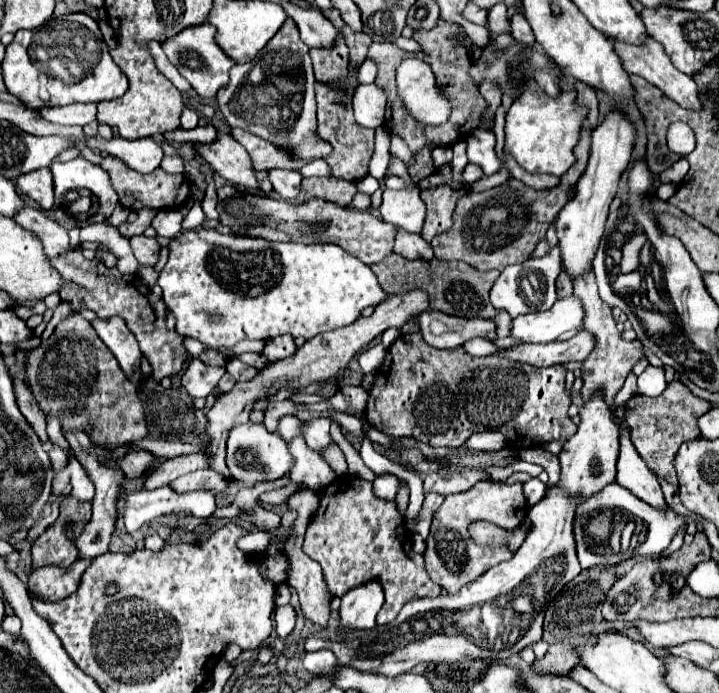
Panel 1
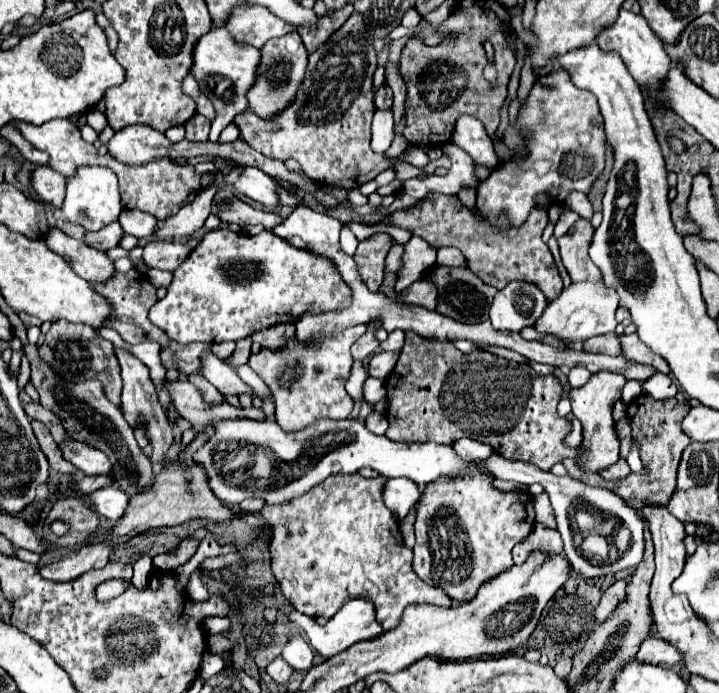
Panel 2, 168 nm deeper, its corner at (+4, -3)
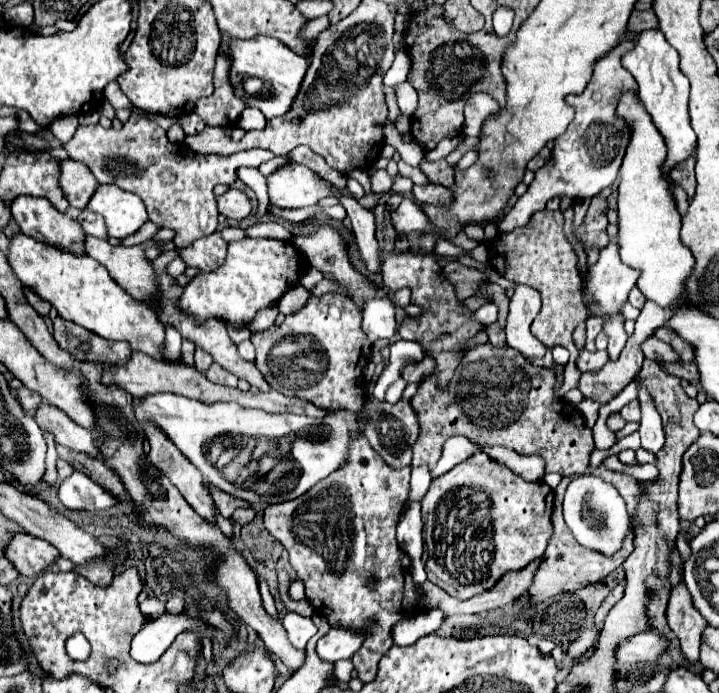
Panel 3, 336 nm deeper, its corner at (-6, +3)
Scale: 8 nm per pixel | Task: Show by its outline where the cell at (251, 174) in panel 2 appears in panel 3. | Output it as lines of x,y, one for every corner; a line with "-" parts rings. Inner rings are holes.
286,164
282,168
278,168
274,174
268,176
268,194
270,194
270,202
280,206
280,208
304,208
304,206
314,206
318,204
322,198
326,196
350,196
354,198
348,188
336,188
334,184
322,180
316,172
312,172
306,166
298,166
298,164

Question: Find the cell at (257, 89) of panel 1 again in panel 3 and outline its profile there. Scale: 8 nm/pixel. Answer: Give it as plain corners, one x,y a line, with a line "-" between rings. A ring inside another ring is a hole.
327,15
322,16
322,18
314,18
312,22
308,22
306,24
306,28
304,28
304,36
310,36
310,38
316,38
326,26
330,26
330,18

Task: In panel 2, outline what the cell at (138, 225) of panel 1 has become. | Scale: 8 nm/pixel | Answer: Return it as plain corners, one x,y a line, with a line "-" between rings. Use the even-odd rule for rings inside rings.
112,222
104,230
90,232
88,238
86,238
86,244
94,246
98,250
110,250
110,248
114,248
114,246
120,244
122,236
124,236
124,230
122,230
120,222

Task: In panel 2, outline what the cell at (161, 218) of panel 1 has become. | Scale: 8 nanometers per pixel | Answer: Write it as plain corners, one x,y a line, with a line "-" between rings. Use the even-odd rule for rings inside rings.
124,210
118,220
126,234
138,236
140,240
152,240
158,228
158,218
140,210

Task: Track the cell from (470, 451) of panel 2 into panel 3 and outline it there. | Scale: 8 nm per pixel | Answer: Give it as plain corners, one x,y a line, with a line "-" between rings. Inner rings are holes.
454,436
450,440
446,440
444,448
442,448
442,456
436,462
434,470
432,470
432,478
438,478
442,474
446,474
448,470
452,470
456,464
468,460
472,454
480,452
480,446
472,444
470,440
466,440
464,436

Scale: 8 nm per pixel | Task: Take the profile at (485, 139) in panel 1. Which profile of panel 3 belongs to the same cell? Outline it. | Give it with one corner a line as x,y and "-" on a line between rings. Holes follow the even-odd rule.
476,92
466,100
466,108
464,108
464,134
466,136
480,136
480,128
482,122
486,120
486,116
494,114
498,110
498,102
484,92

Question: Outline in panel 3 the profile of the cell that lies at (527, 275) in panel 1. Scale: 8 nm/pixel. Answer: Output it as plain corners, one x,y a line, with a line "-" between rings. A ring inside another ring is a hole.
514,286
514,296
510,298
510,314
508,314
508,324
506,324
506,336
508,336
508,346
516,348
522,356
528,360
540,360
546,354
546,346
530,332
530,324
540,312
540,296
534,288
530,286

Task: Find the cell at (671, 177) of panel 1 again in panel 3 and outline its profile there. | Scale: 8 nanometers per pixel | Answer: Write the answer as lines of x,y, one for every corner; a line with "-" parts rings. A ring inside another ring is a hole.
680,185
674,186
673,195
676,199
677,209
681,217
683,217
686,214
687,209
689,207
688,196

